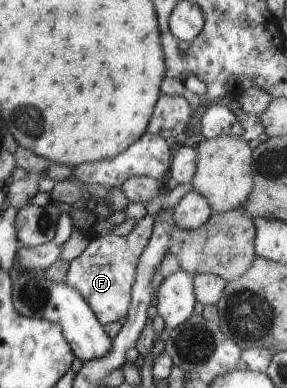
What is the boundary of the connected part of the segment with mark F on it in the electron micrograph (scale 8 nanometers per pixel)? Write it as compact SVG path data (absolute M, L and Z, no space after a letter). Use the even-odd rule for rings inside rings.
M99 203L92 212L96 221L93 231L87 233L89 244L79 257L69 262L64 283L80 292L92 308L97 320L102 325L106 325L127 316L133 283L136 279L136 268L141 253L151 238L154 220L147 215L138 220L134 230L129 235L117 236L105 230L106 220L111 216L111 214L107 214L109 208L105 204Z

